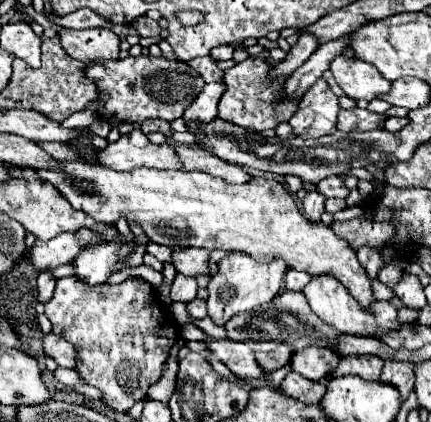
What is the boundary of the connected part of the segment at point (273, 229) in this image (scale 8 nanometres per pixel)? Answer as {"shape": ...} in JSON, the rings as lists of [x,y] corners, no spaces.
{"shape":[[[37,142],[43,146],[53,158],[61,162],[63,172],[53,172],[53,170],[37,170],[41,180],[51,182],[69,202],[73,208],[87,212],[93,216],[97,222],[103,224],[115,224],[119,216],[125,216],[127,220],[137,220],[145,236],[151,242],[163,244],[163,246],[199,246],[207,250],[225,250],[225,252],[243,252],[249,254],[251,258],[259,262],[271,262],[275,258],[285,260],[289,268],[293,270],[303,270],[311,276],[323,276],[331,274],[335,276],[345,288],[357,298],[357,302],[367,308],[375,298],[371,294],[371,280],[361,268],[355,250],[329,226],[323,222],[309,222],[297,208],[293,194],[277,180],[269,178],[251,178],[245,184],[229,184],[221,178],[213,178],[203,172],[183,172],[183,170],[149,170],[145,166],[131,170],[131,172],[117,172],[105,166],[95,164],[93,160],[81,160],[77,152],[73,152],[67,144],[63,142]]]}

